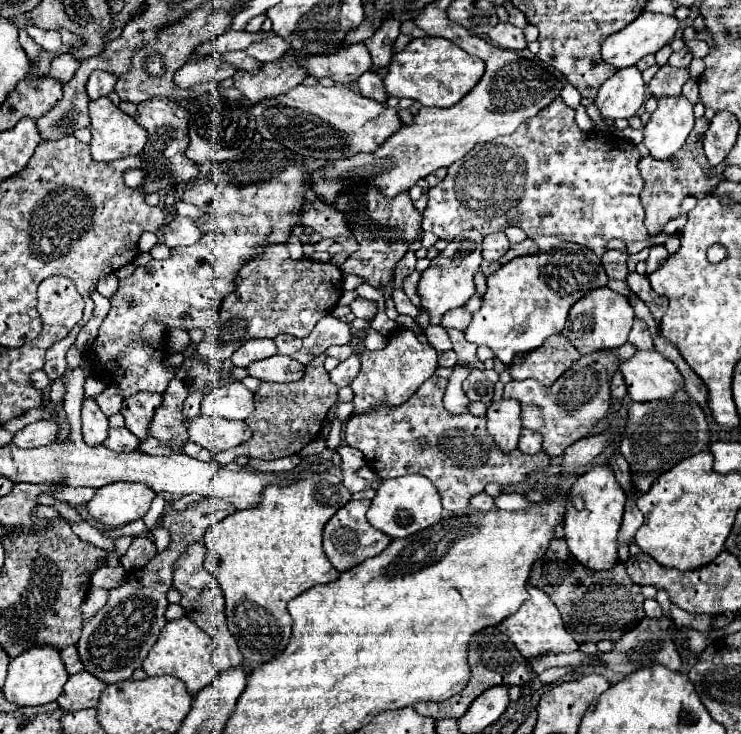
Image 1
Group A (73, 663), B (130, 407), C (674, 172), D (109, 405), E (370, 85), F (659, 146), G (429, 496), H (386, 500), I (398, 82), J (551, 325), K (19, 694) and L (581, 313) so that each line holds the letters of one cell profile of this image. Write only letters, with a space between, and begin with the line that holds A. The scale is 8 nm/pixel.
A
B
C
D
E
F
G H
I
J
K
L

